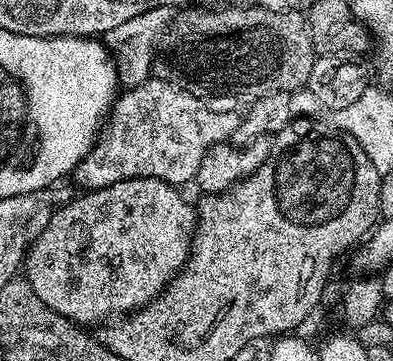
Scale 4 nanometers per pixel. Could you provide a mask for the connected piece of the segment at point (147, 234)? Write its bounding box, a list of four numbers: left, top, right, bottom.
[24,177,198,327]

